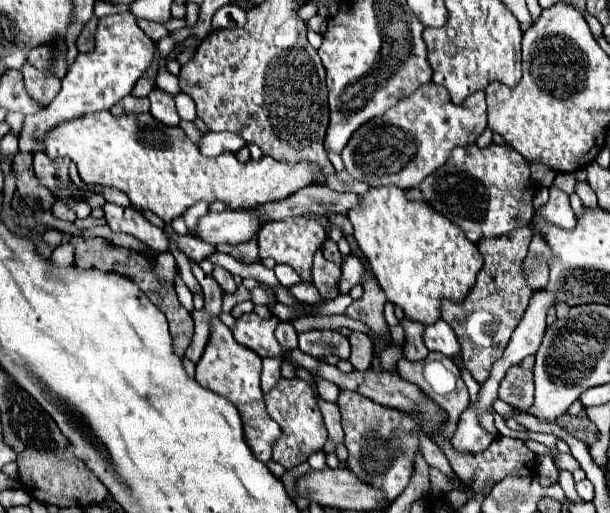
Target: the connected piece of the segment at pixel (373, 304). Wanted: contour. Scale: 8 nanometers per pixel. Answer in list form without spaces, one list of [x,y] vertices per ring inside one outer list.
[[[355,245],[351,249],[357,249],[357,255],[359,259],[363,259],[363,269],[365,269],[365,277],[361,279],[361,287],[363,287],[363,297],[355,303],[351,303],[351,307],[345,311],[349,317],[357,319],[357,321],[363,321],[365,325],[369,325],[373,329],[373,333],[377,335],[377,343],[375,347],[381,349],[381,347],[387,347],[389,345],[389,329],[387,329],[387,321],[383,317],[383,305],[385,305],[385,293],[383,289],[379,287],[377,279],[373,277],[371,269],[367,267],[365,263],[365,255],[361,253],[361,249]]]

